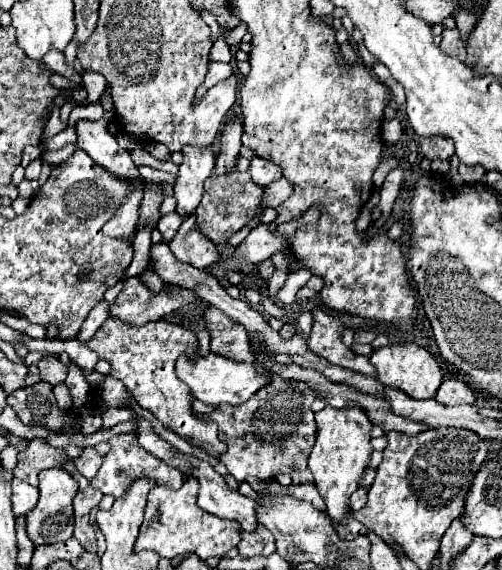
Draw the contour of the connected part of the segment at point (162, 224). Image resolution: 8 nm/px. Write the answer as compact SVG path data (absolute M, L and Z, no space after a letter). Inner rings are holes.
M167 213L167 215L163 215L163 217L159 219L157 229L163 233L163 239L169 243L169 241L175 237L179 225L181 225L181 215L177 215L177 213Z

